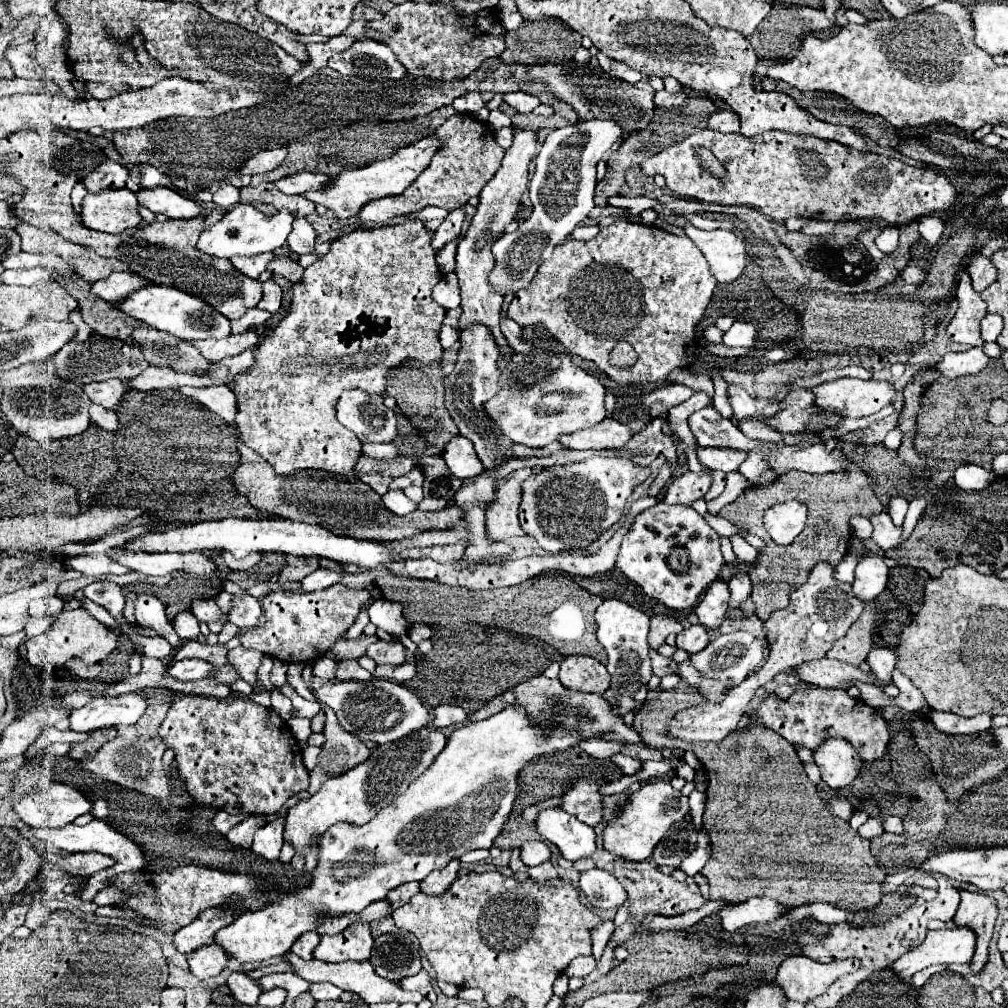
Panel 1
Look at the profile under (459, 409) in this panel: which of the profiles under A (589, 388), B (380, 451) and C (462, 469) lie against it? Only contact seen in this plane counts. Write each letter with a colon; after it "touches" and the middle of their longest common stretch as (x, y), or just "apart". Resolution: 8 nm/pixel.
A: touches (491, 398)
B: apart
C: touches (475, 450)

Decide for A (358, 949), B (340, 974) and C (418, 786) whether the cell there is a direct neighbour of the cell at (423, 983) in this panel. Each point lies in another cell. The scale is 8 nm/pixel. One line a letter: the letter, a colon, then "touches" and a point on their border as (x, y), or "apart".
A: apart
B: touches (411, 990)
C: apart

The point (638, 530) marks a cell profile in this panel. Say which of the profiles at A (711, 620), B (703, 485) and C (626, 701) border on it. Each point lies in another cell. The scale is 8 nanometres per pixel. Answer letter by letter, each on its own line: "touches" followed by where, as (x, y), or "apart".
A: touches (703, 591)
B: touches (676, 503)
C: apart

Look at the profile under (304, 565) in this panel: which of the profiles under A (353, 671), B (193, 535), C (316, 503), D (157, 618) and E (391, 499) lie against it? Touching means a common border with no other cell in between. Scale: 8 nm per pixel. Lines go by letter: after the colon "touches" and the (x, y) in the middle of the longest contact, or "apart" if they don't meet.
A: apart
B: touches (302, 555)
C: apart
D: apart
E: apart

